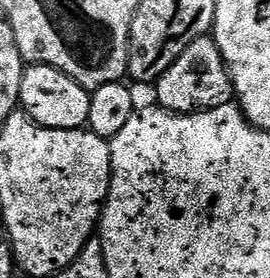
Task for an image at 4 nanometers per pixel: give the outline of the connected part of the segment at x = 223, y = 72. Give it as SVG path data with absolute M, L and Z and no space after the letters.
M212 36L195 39L185 49L183 56L179 56L179 60L175 60L175 64L171 64L167 72L163 72L163 76L155 84L155 90L156 105L173 114L198 114L201 110L219 108L233 102L235 98L229 70L219 52L217 41Z

